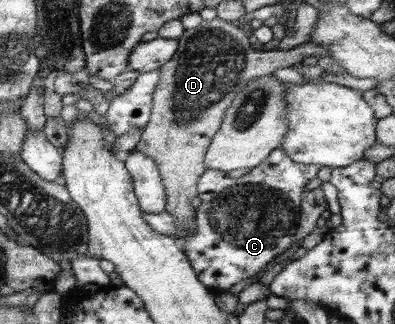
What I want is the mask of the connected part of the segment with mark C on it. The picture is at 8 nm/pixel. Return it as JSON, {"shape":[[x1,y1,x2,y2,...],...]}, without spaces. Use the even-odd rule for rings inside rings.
{"shape":[[282,148,275,150,266,162,247,174,232,178,226,172,207,169,199,179,200,206,195,209,196,232,184,242,199,279,212,291,228,292,232,285,260,273,270,261,292,247,301,213,302,195,309,181,317,177,318,166,296,163]]}

